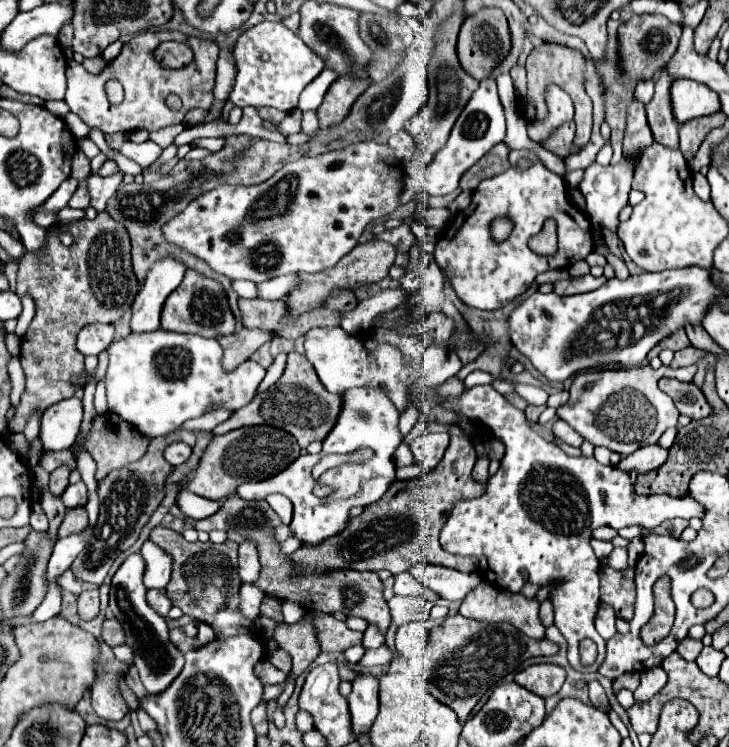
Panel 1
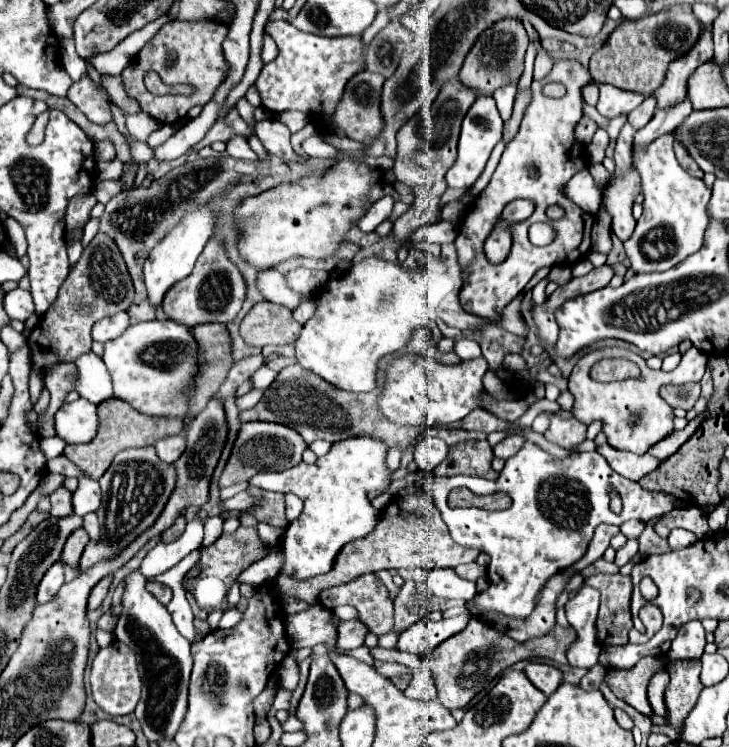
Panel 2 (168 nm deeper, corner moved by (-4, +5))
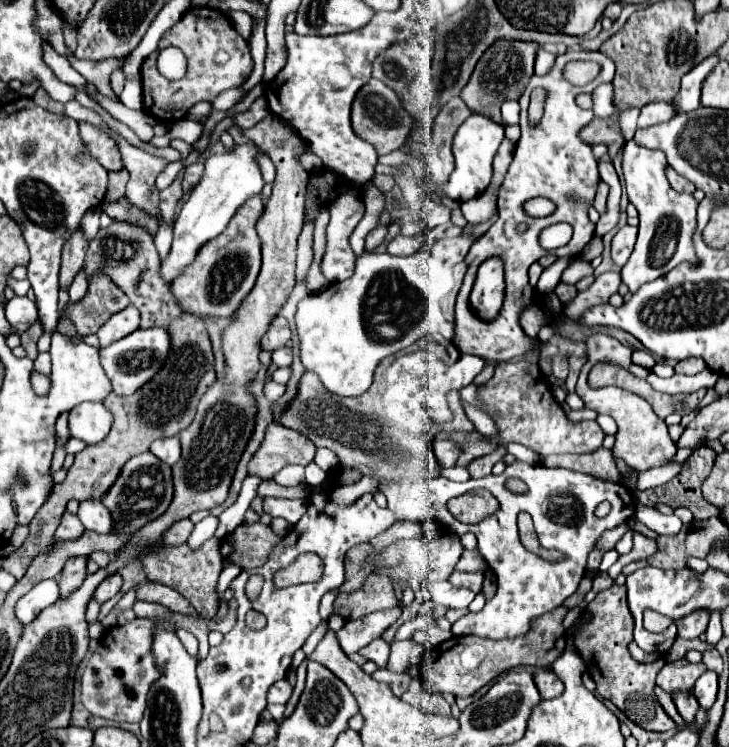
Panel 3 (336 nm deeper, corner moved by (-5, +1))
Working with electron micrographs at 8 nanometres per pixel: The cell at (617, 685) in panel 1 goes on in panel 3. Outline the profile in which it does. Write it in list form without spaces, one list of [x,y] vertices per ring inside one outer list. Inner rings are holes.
[[[611,585],[609,589],[597,593],[597,597],[585,607],[585,613],[591,615],[589,621],[581,625],[575,623],[575,649],[585,661],[585,667],[591,673],[593,681],[597,683],[597,693],[603,699],[609,699],[633,723],[647,731],[677,729],[675,721],[663,711],[655,695],[655,677],[665,661],[659,659],[655,663],[637,663],[627,649],[627,645],[633,641],[635,621],[625,601],[625,587]]]

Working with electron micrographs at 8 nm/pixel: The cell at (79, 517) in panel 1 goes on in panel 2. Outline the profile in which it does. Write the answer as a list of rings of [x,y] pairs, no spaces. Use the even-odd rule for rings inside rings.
[[[84,527],[76,529],[76,533],[72,533],[72,535],[68,537],[66,545],[64,545],[64,551],[62,551],[64,563],[68,563],[68,565],[72,565],[72,567],[78,567],[80,555],[82,555],[82,551],[84,551],[84,547],[86,547],[88,541],[90,541],[90,537],[88,537],[88,533],[84,531]]]

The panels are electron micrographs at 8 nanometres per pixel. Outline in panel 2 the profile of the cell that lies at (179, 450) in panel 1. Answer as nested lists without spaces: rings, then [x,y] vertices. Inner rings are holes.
[[[172,435],[172,437],[160,439],[154,447],[156,447],[156,453],[162,461],[176,463],[180,459],[180,455],[184,453],[184,449],[186,449],[186,439],[182,435]]]

